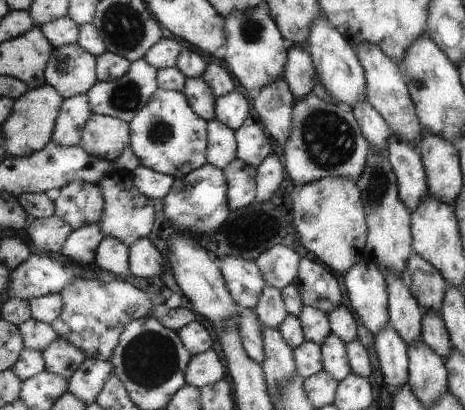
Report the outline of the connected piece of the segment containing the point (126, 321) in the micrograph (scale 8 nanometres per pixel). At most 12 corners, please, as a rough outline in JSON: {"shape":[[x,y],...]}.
{"shape":[[80,278],[54,329],[88,357],[112,360],[126,329],[151,315],[147,293]]}

